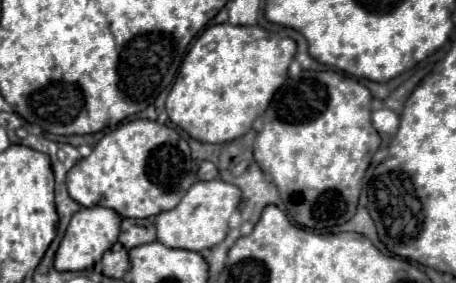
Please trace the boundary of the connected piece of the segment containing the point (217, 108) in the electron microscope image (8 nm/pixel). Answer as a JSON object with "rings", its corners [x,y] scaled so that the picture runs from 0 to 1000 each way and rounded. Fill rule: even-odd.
{"rings":[[[487,81],[452,95],[404,201],[395,272],[386,272],[368,329],[364,399],[373,428],[443,505],[500,505],[531,484],[553,456],[557,420],[583,392],[605,314],[614,314],[614,300],[627,286],[632,230],[645,187],[649,152],[640,138],[614,131],[610,117],[588,117],[566,88],[518,95],[504,81]]]}

